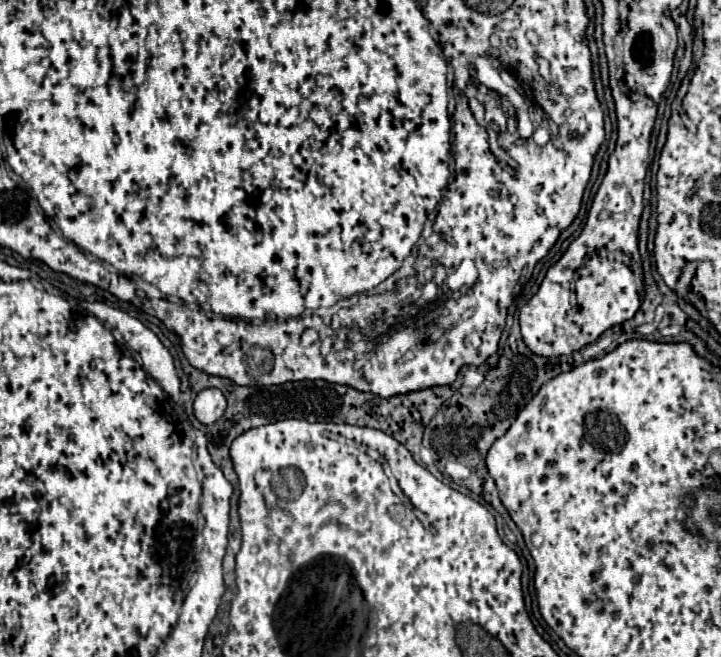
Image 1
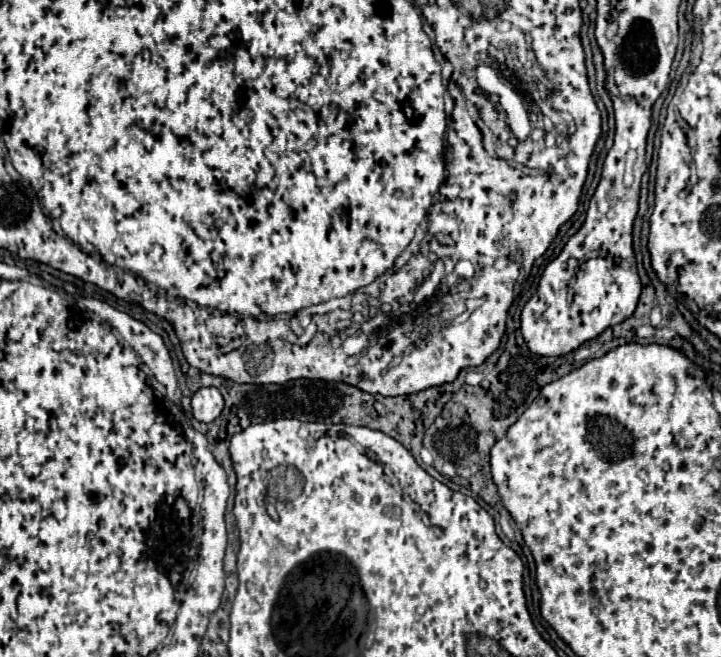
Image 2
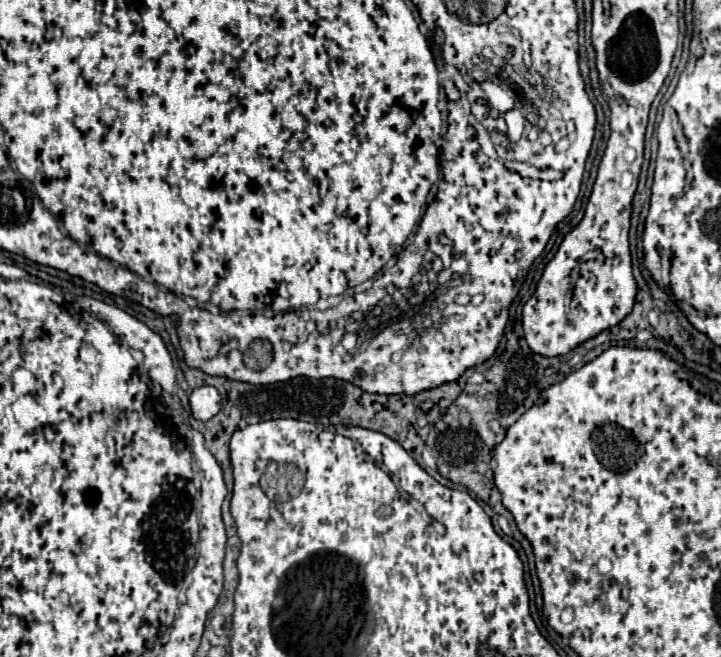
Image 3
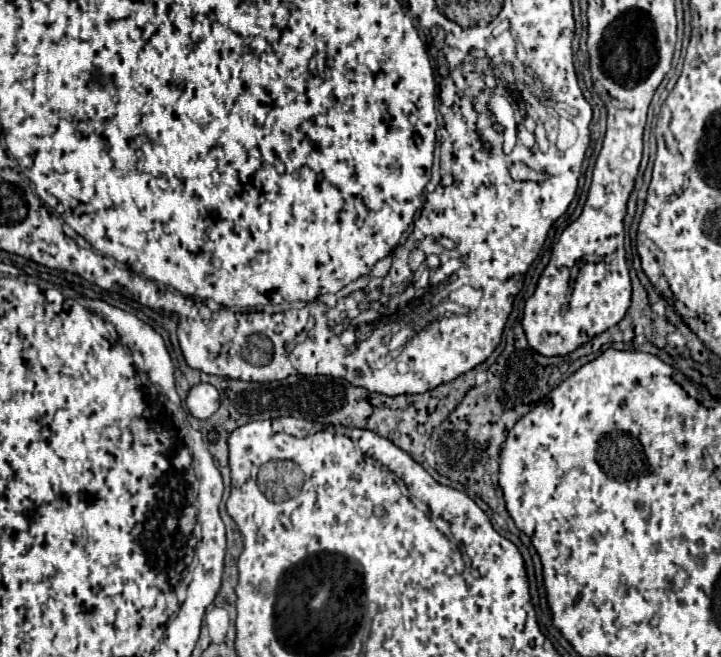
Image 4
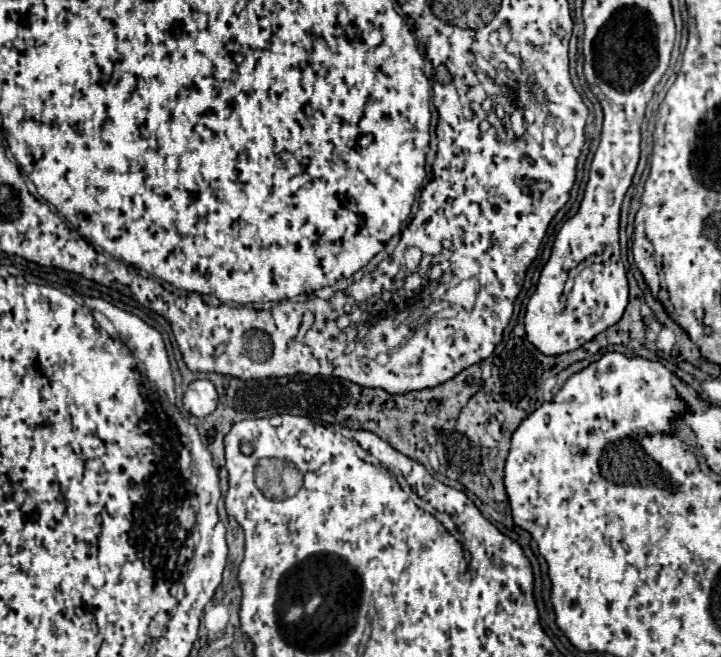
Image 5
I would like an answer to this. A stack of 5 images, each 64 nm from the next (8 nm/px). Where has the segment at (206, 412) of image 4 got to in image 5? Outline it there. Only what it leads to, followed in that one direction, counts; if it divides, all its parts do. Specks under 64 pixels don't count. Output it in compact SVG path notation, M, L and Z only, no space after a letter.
M196 380L188 386L188 392L184 394L184 410L190 412L196 418L204 418L216 410L218 394L210 380Z

